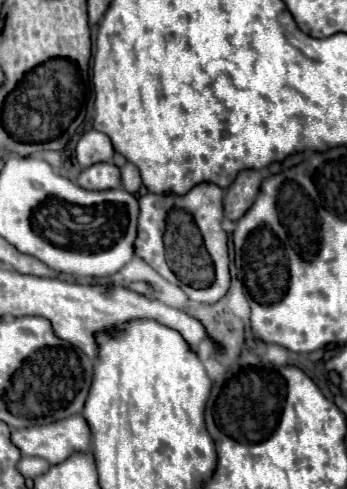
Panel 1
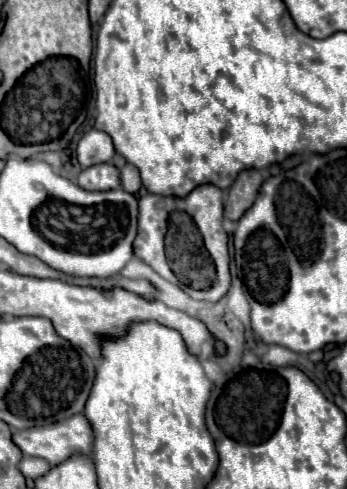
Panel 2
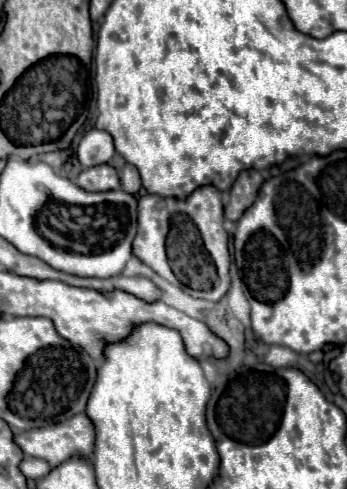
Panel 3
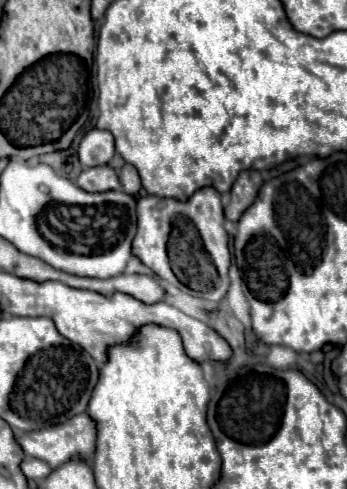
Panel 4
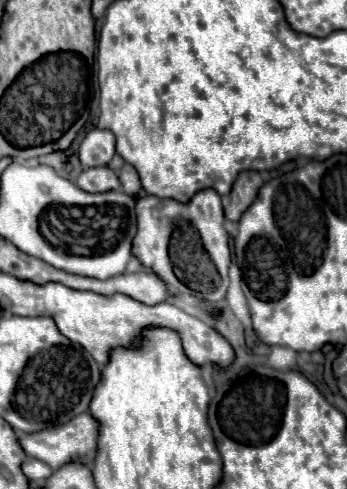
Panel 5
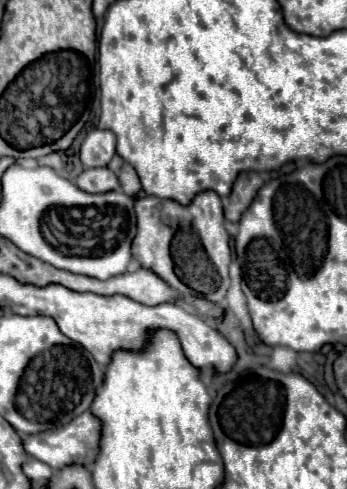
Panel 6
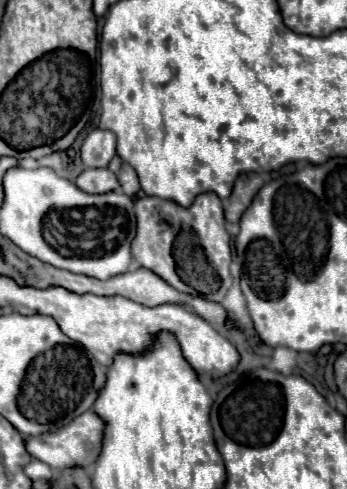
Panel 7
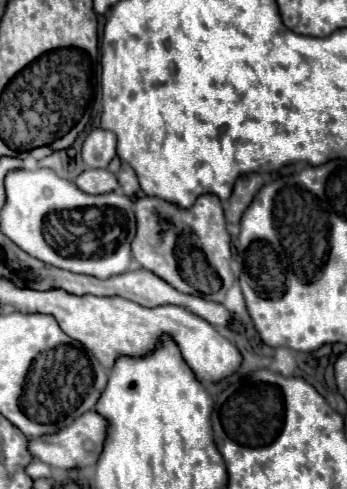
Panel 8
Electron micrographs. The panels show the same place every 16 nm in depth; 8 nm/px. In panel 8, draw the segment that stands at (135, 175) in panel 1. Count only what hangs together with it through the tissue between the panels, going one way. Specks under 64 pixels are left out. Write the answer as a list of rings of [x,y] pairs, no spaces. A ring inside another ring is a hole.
[[[124,162],[120,164],[120,170],[118,170],[116,178],[118,178],[118,184],[120,184],[120,188],[122,188],[122,192],[124,192],[126,196],[134,196],[134,194],[138,192],[140,184],[138,184],[136,174],[132,172],[132,168],[130,168],[128,164],[124,164]]]

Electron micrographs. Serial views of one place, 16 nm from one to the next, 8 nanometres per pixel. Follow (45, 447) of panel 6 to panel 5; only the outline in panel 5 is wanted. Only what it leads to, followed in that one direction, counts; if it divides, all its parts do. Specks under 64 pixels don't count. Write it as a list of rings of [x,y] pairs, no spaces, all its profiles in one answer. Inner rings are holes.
[[[84,412],[76,418],[72,418],[68,424],[48,428],[42,432],[34,432],[34,434],[24,434],[24,436],[20,436],[20,442],[28,456],[46,462],[52,470],[58,470],[70,462],[80,462],[80,464],[92,466],[92,460],[96,458],[96,448],[98,448],[98,428],[100,428],[98,420],[90,412]]]

